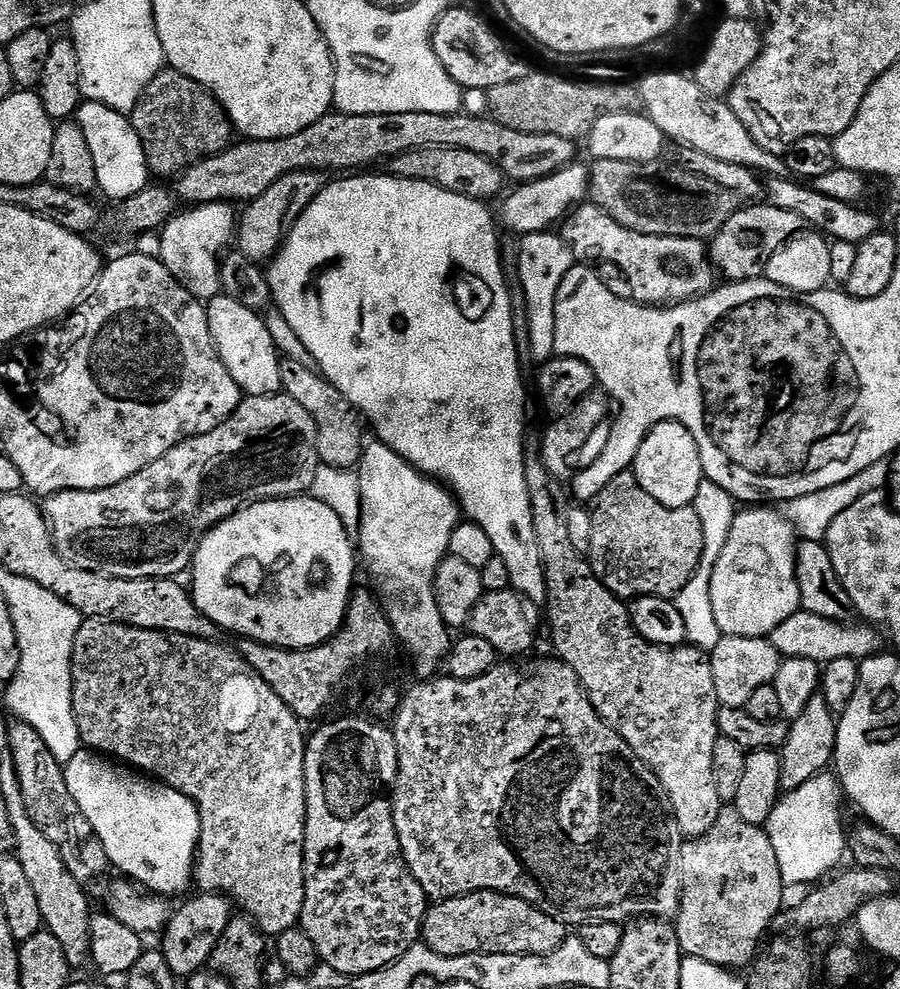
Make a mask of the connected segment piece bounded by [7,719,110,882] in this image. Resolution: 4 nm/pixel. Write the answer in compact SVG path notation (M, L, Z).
M13 719L8 726L8 751L12 755L14 770L18 774L18 786L22 786L22 802L26 802L26 814L30 814L30 822L58 846L58 854L62 854L62 862L66 862L66 870L74 874L82 882L96 880L104 871L109 871L108 855L102 842L94 834L94 826L90 826L90 818L82 814L82 806L74 802L74 794L66 786L64 765L59 764L46 750L46 742L42 742L38 732L21 720Z

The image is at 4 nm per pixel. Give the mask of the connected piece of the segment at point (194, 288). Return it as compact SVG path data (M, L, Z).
M228 202L193 207L185 216L183 214L173 216L159 233L161 238L159 260L166 266L166 270L170 270L170 274L174 274L177 282L198 301L212 302L221 295L222 257L233 243L238 223L237 209L232 208L235 207Z

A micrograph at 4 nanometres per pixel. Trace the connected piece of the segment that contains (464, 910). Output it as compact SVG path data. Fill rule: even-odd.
M471 892L465 896L455 896L449 900L441 900L433 903L428 909L428 913L424 916L424 927L422 929L422 942L430 950L434 950L434 954L439 956L461 956L462 954L518 954L519 956L545 956L550 954L562 946L562 942L568 939L570 935L569 925L558 922L558 918L550 918L550 914L542 914L542 910L538 910L534 906L530 906L530 902L526 902L517 896L507 896L501 892Z

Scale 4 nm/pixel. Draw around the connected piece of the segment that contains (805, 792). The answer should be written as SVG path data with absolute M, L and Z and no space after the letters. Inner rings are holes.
M832 774L810 778L810 782L802 782L798 790L781 795L770 814L766 831L778 857L778 870L782 870L785 885L792 886L806 879L808 872L827 870L828 840L843 841L846 836L846 824L840 821L840 800L840 781Z

